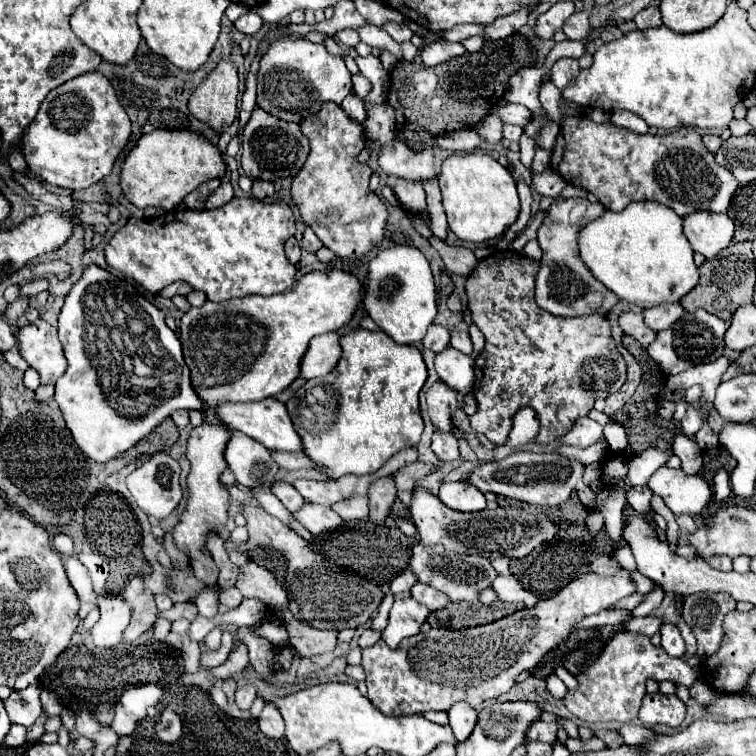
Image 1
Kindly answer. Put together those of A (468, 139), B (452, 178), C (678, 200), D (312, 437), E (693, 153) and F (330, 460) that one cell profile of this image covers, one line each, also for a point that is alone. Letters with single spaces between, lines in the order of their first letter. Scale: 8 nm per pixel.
A
B
C E
D F

